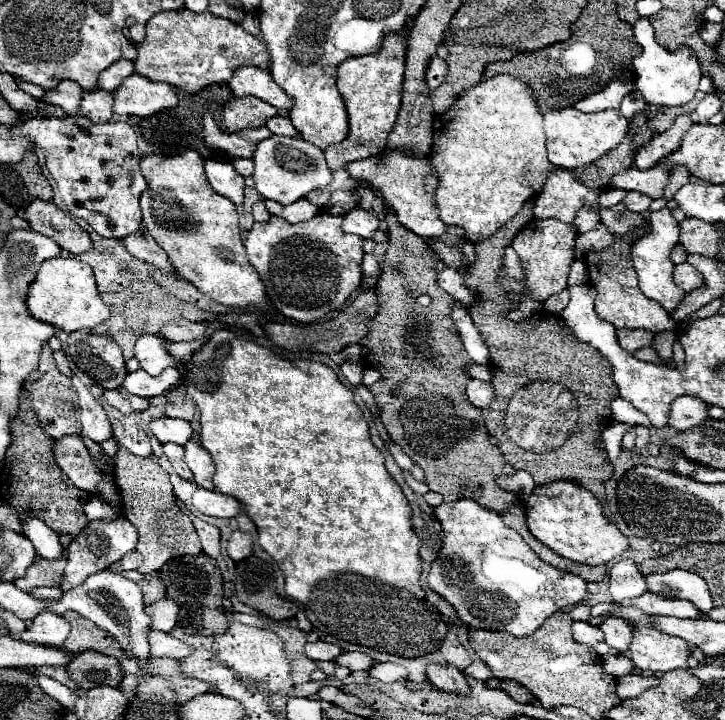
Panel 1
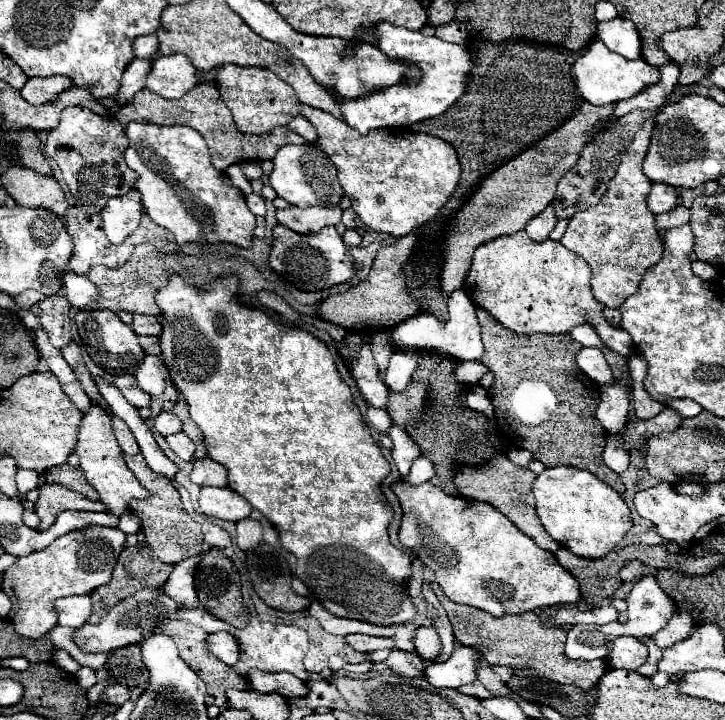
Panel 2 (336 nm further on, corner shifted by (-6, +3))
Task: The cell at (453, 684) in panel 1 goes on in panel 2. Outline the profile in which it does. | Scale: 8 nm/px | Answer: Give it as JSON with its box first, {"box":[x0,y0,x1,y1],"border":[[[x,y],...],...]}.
{"box":[416,627,442,661],"border":[[[420,627],[416,633],[416,653],[424,661],[434,661],[442,651],[442,643],[436,627]]]}

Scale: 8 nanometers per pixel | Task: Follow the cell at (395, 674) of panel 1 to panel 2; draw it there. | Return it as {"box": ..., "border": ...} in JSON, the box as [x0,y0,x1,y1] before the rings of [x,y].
{"box":[424,647,480,687],"border":[[[460,647],[452,653],[452,657],[444,663],[430,663],[424,669],[424,679],[432,687],[460,687],[472,683],[476,679],[480,655],[474,647]]]}

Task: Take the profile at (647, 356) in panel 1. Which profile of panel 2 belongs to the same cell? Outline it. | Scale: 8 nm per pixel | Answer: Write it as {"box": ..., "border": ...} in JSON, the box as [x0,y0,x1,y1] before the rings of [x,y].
{"box":[464,231,634,357],"border":[[[518,231],[514,235],[498,237],[486,245],[480,245],[474,251],[474,261],[472,261],[464,291],[468,293],[468,297],[474,303],[478,303],[482,309],[486,309],[490,315],[494,315],[494,319],[500,321],[510,331],[516,331],[522,335],[526,335],[526,333],[568,333],[574,325],[586,321],[596,327],[600,339],[612,351],[616,351],[624,357],[632,355],[632,351],[634,351],[632,337],[624,329],[618,329],[618,327],[612,327],[610,323],[606,323],[606,319],[602,315],[604,307],[594,299],[594,295],[590,291],[590,265],[586,265],[576,253],[566,249],[560,241],[548,239],[544,243],[536,243],[524,231]]]}

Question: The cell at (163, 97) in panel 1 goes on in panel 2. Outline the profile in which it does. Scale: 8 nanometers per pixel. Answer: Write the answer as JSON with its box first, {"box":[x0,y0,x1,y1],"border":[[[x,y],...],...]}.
{"box":[146,55,198,99],"border":[[[158,55],[146,77],[146,89],[164,99],[180,99],[198,83],[198,71],[184,55]]]}

